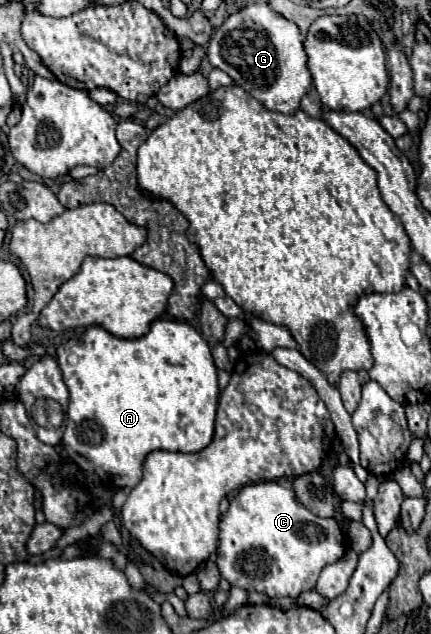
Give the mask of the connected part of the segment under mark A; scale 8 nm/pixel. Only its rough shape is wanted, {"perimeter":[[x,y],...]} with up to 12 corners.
{"perimeter":[[156,319],[92,325],[56,355],[62,447],[136,487],[158,449],[210,445],[208,343]]}

